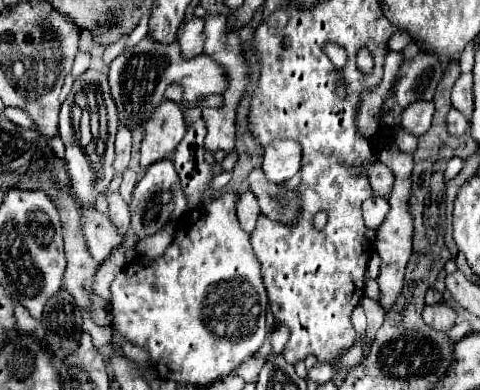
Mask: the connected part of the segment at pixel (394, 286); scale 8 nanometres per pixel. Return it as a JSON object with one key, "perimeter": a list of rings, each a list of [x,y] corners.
{"perimeter":[[[382,145],[380,159],[394,171],[394,189],[388,197],[390,203],[390,213],[386,221],[376,229],[376,239],[374,239],[374,251],[380,257],[380,273],[378,273],[378,305],[384,313],[388,313],[394,307],[394,301],[398,299],[402,291],[402,281],[404,281],[404,269],[408,263],[408,257],[412,253],[412,231],[414,231],[414,217],[410,211],[410,195],[412,195],[412,183],[410,183],[410,173],[412,173],[412,155],[400,153],[396,145]]]}

